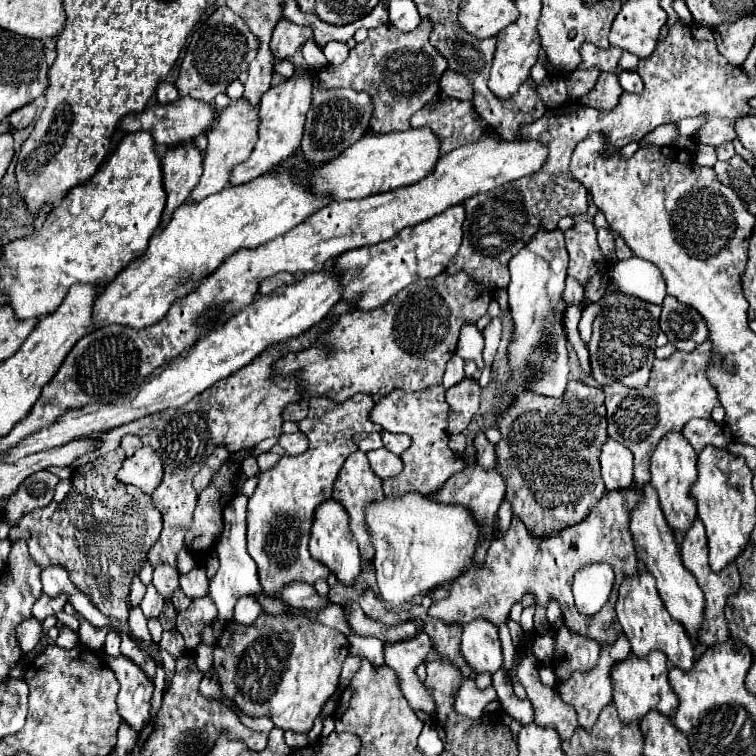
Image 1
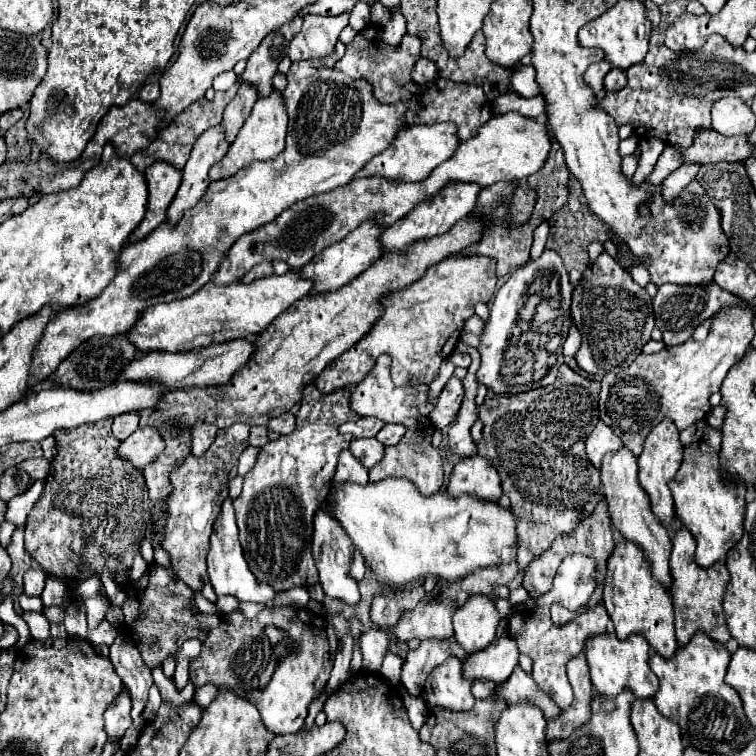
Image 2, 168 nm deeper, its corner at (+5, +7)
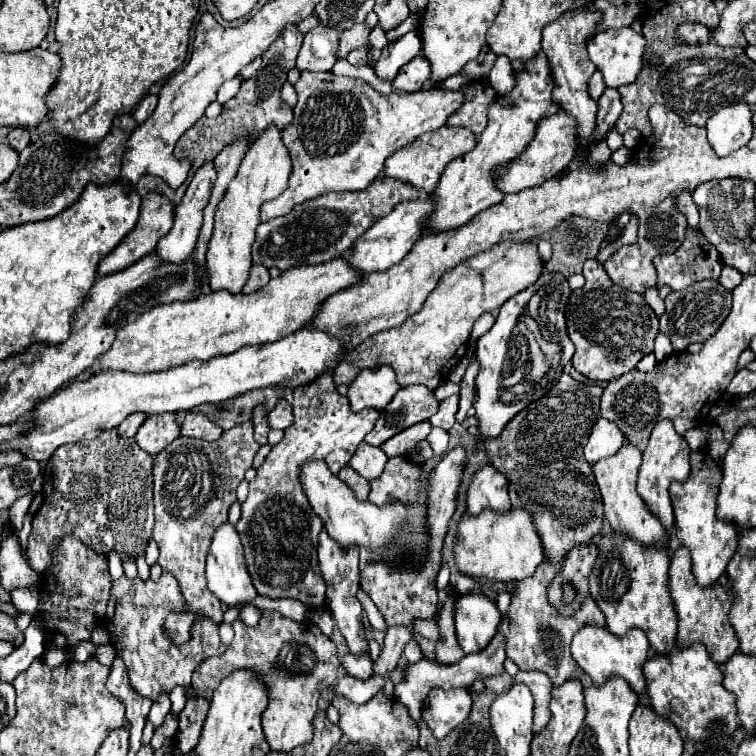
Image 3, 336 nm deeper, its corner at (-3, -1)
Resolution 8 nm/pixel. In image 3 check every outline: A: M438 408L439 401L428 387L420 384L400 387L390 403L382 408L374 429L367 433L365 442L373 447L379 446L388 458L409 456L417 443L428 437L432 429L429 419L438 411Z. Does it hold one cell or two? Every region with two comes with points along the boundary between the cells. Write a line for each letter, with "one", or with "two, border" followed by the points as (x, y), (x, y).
A: two, border (428, 421), (416, 422), (404, 428), (379, 446)

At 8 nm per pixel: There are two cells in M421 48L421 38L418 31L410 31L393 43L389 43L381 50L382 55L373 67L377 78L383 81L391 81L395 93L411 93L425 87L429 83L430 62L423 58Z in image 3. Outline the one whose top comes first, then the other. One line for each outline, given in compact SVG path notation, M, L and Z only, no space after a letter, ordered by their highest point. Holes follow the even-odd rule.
M410 31L393 43L389 43L381 50L382 55L373 67L377 78L392 82L403 65L421 54L421 48L421 38L418 31Z
M419 54L400 68L391 86L395 93L411 93L425 87L429 83L429 77L430 62Z

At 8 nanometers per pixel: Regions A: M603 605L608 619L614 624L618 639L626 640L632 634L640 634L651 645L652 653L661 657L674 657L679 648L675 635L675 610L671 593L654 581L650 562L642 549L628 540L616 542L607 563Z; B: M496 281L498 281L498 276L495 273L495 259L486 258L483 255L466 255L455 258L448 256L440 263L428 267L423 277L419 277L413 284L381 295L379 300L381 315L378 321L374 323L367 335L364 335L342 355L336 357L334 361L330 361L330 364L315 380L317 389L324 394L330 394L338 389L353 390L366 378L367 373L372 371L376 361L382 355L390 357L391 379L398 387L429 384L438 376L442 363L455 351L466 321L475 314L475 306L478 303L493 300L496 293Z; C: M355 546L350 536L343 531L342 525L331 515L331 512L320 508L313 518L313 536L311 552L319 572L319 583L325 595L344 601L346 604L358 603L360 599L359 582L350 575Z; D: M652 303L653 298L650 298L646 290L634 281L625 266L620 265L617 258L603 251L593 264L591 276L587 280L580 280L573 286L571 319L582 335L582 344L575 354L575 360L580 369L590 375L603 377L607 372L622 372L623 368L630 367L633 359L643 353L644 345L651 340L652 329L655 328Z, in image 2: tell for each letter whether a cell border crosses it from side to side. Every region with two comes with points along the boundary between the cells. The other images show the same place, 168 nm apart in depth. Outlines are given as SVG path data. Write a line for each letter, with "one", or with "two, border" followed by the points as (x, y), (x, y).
A: one
B: one
C: one
D: one

